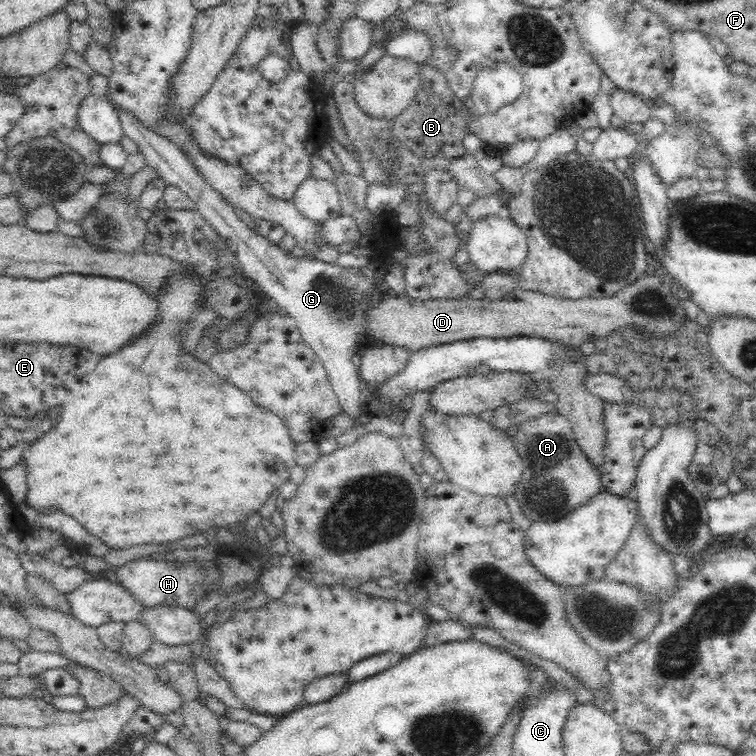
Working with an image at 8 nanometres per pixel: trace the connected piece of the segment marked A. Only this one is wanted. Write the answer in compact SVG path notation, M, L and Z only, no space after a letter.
M552 412L536 416L517 427L518 433L512 442L525 469L514 497L520 500L522 512L531 522L558 520L604 490L601 473L592 467L592 463L582 453L564 415Z

